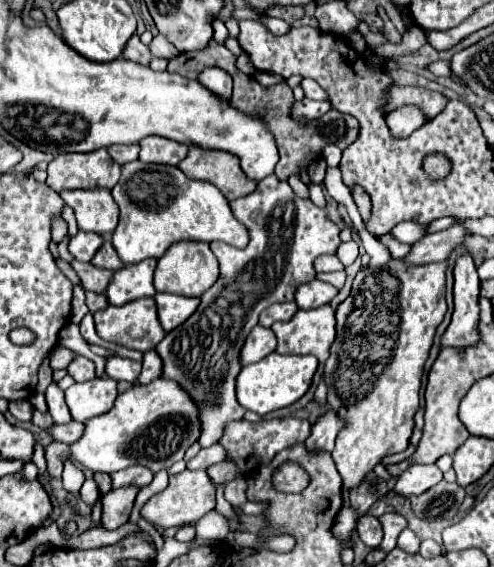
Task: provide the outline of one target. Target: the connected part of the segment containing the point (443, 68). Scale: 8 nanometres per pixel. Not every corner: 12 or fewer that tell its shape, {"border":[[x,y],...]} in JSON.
{"border":[[437,61],[426,66],[435,76],[450,76],[450,62]]}

